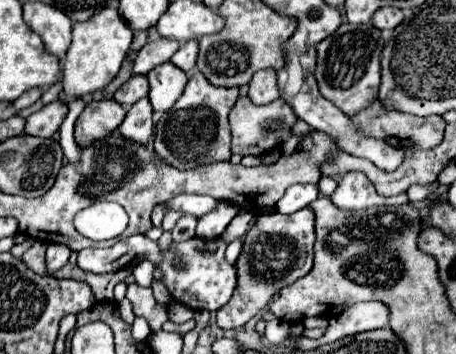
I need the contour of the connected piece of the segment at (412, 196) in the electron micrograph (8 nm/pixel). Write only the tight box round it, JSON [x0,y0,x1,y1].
[407,185,435,203]

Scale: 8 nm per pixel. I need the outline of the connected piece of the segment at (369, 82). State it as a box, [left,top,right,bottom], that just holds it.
[317,23,383,115]

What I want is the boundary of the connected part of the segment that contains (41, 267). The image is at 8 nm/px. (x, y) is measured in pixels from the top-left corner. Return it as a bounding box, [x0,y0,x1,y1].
[21,241,47,275]

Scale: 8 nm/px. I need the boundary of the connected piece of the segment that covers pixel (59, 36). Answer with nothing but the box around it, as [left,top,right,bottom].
[23,1,71,59]

